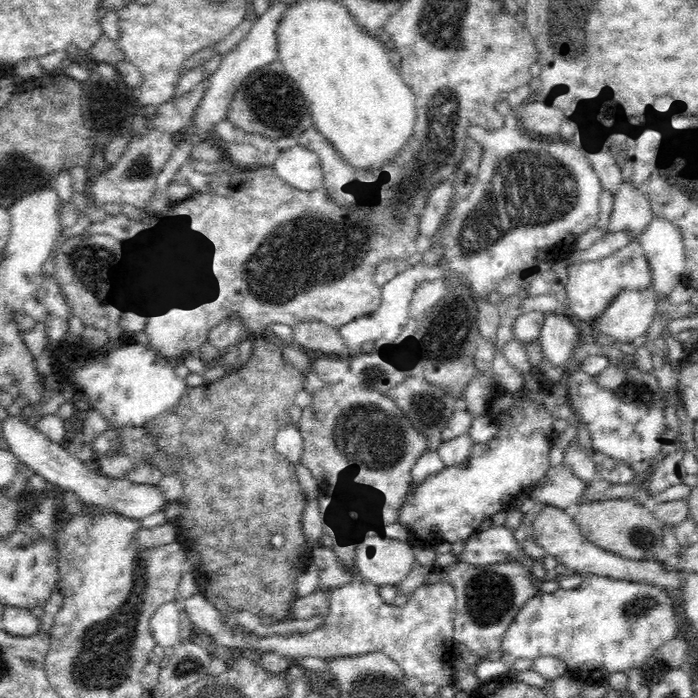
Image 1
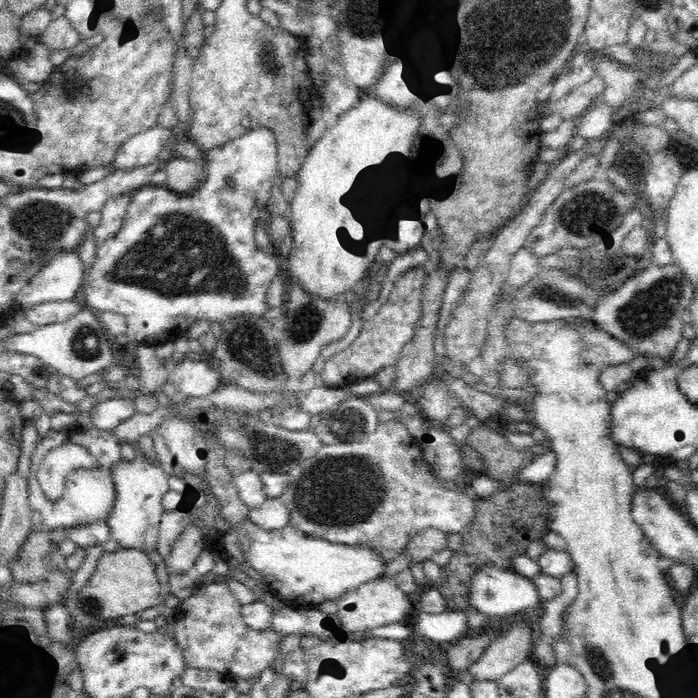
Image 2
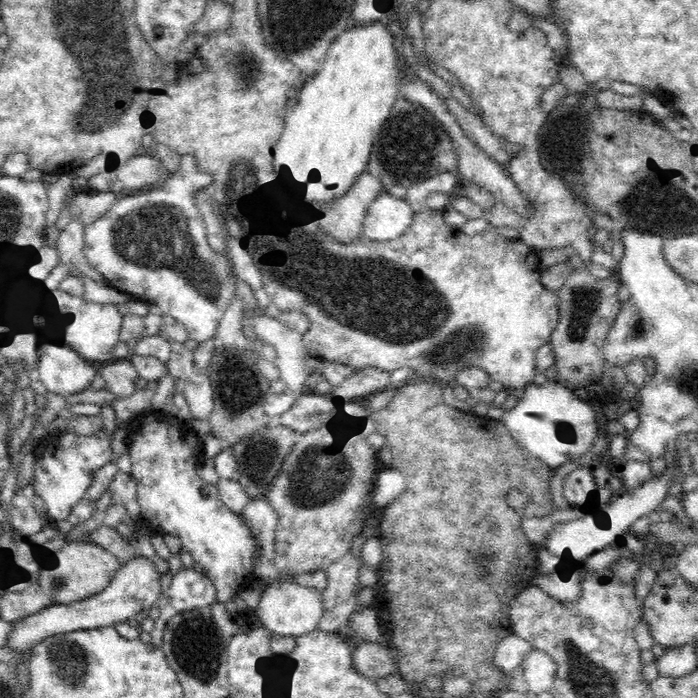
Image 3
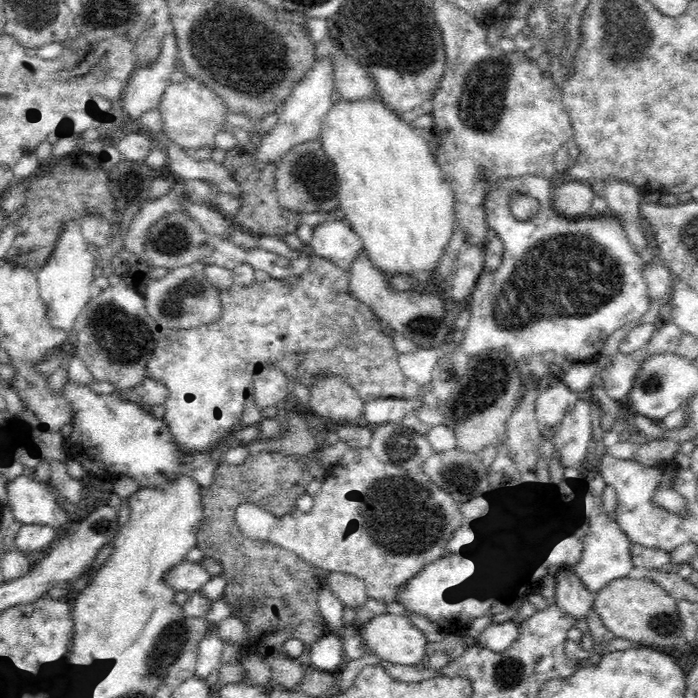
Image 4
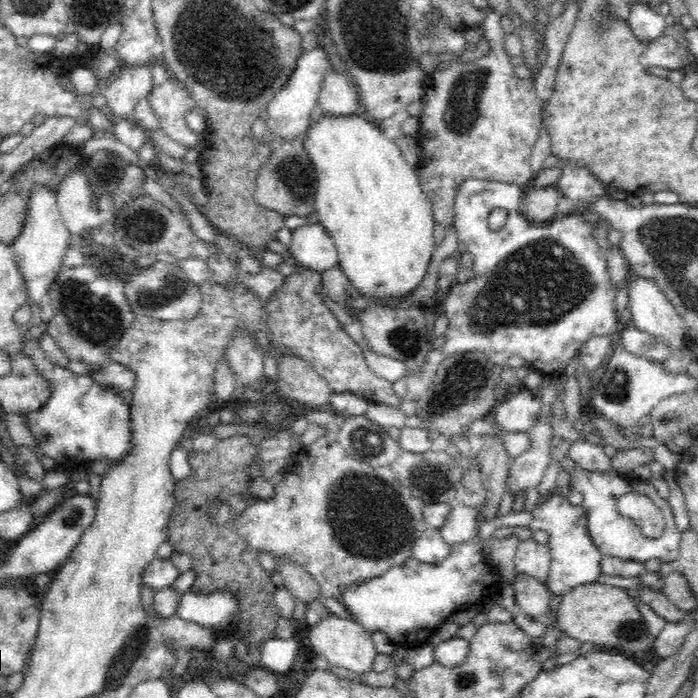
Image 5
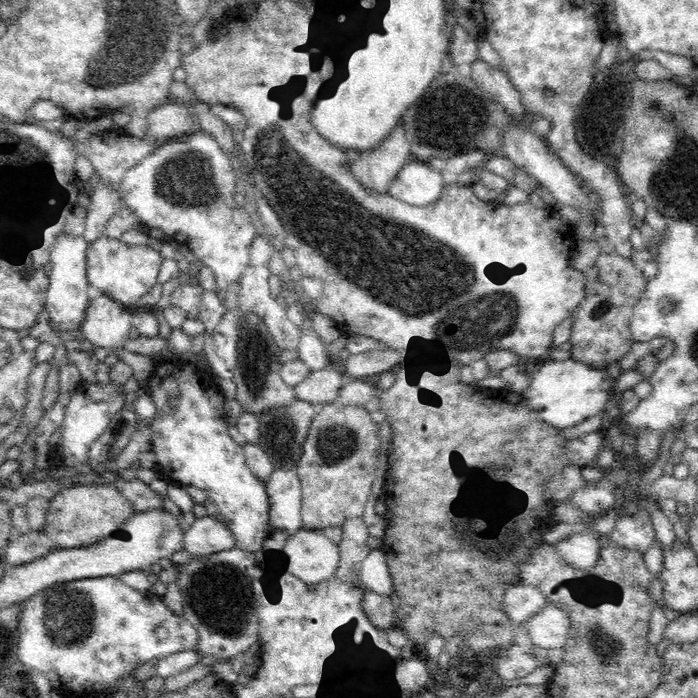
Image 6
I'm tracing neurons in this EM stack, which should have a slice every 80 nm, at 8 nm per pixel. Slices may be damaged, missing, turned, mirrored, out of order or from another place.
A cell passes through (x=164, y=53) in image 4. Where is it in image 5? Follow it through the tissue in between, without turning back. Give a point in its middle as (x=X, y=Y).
(x=131, y=85)

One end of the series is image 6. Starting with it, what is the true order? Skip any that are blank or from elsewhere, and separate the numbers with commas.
6, 3, 1, 4, 5, 2

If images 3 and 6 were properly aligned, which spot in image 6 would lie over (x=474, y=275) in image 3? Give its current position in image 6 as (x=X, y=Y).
(x=504, y=251)

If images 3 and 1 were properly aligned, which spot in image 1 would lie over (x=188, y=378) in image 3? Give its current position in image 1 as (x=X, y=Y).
(x=495, y=335)

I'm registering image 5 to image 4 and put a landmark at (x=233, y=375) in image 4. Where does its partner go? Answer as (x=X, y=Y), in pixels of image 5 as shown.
(x=206, y=362)

